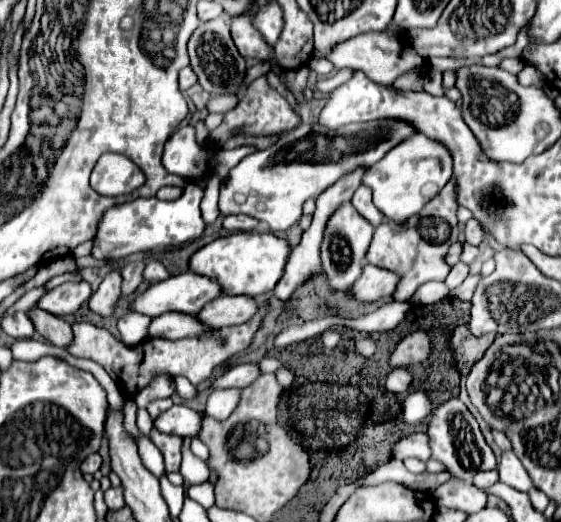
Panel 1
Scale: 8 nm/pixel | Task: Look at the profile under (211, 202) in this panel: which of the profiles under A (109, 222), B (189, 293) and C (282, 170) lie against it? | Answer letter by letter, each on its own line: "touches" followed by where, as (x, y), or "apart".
A: touches (200, 209)
B: apart
C: touches (218, 198)

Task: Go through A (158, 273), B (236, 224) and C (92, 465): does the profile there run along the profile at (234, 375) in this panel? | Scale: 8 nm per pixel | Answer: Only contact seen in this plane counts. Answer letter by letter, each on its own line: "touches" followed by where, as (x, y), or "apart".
A: apart
B: apart
C: apart

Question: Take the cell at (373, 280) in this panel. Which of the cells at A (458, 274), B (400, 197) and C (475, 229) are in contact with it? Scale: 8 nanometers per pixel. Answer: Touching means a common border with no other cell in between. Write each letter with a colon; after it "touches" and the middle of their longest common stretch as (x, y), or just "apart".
A: apart
B: apart
C: apart

